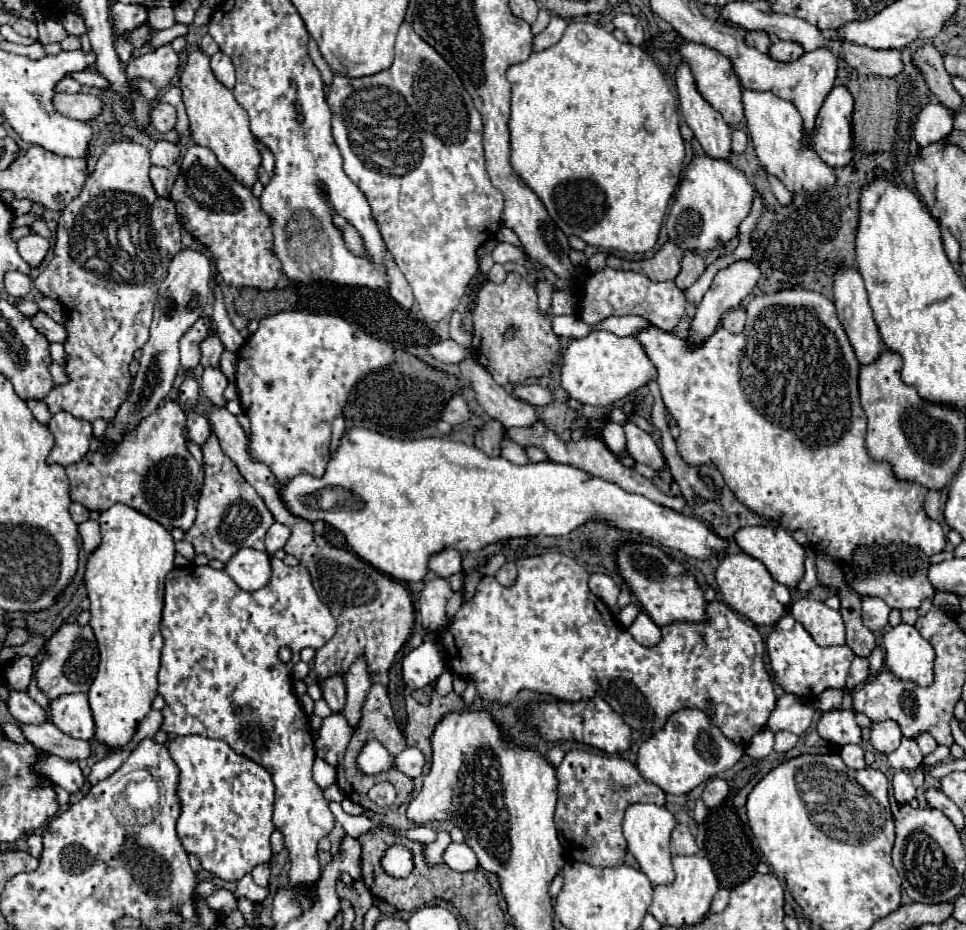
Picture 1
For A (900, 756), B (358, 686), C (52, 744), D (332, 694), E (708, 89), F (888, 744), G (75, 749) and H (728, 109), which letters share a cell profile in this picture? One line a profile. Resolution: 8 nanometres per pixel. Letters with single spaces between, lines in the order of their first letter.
A
B
C G
D
E H
F

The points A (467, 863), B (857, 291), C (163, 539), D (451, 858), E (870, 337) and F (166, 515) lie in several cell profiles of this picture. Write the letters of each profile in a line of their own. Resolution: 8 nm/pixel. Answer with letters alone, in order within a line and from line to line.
A D
B E
C
F

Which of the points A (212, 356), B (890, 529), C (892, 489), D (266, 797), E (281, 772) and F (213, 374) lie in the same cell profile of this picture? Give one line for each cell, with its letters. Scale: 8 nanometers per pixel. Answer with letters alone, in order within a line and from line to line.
A
B C
D
E
F

